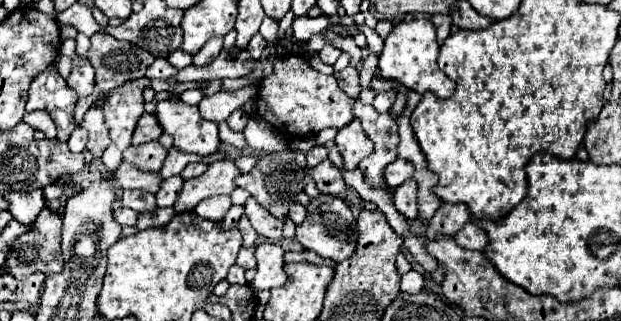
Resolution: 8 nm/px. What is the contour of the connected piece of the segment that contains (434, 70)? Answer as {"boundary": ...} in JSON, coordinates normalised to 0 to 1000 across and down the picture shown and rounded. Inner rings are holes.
{"boundary":[[[665,59],[652,72],[639,72],[626,115],[620,121],[620,146],[610,171],[610,215],[617,246],[639,246],[655,277],[671,290],[697,283],[704,302],[726,302],[733,290],[733,252],[726,252],[704,209],[707,134],[700,121],[700,84],[691,59]]]}

